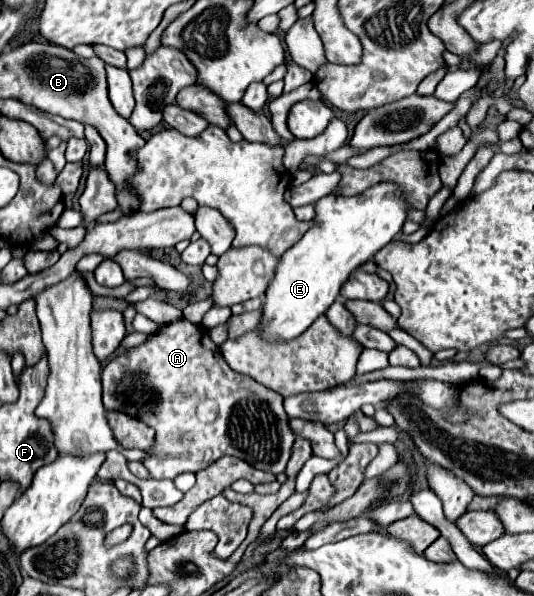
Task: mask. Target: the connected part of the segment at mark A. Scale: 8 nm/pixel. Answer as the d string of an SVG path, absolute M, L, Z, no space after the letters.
M186 319L162 327L148 343L114 357L102 371L102 387L106 409L128 411L156 429L156 445L150 449L150 457L142 461L152 479L174 479L184 471L196 473L224 455L244 459L256 469L272 469L272 473L278 475L290 459L294 433L288 427L282 397L276 391L262 387L252 377L232 371L212 343L208 331Z

